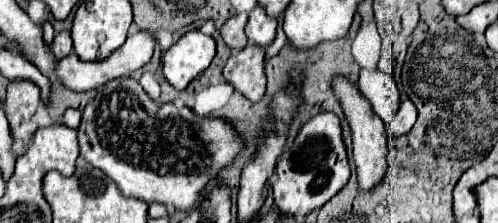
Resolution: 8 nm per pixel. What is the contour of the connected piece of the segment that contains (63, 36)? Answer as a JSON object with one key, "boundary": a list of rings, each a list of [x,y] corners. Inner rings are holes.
{"boundary":[[[60,31],[56,33],[54,37],[54,43],[52,43],[52,49],[54,49],[54,55],[56,57],[66,57],[72,53],[72,37],[70,37],[70,31]]]}

